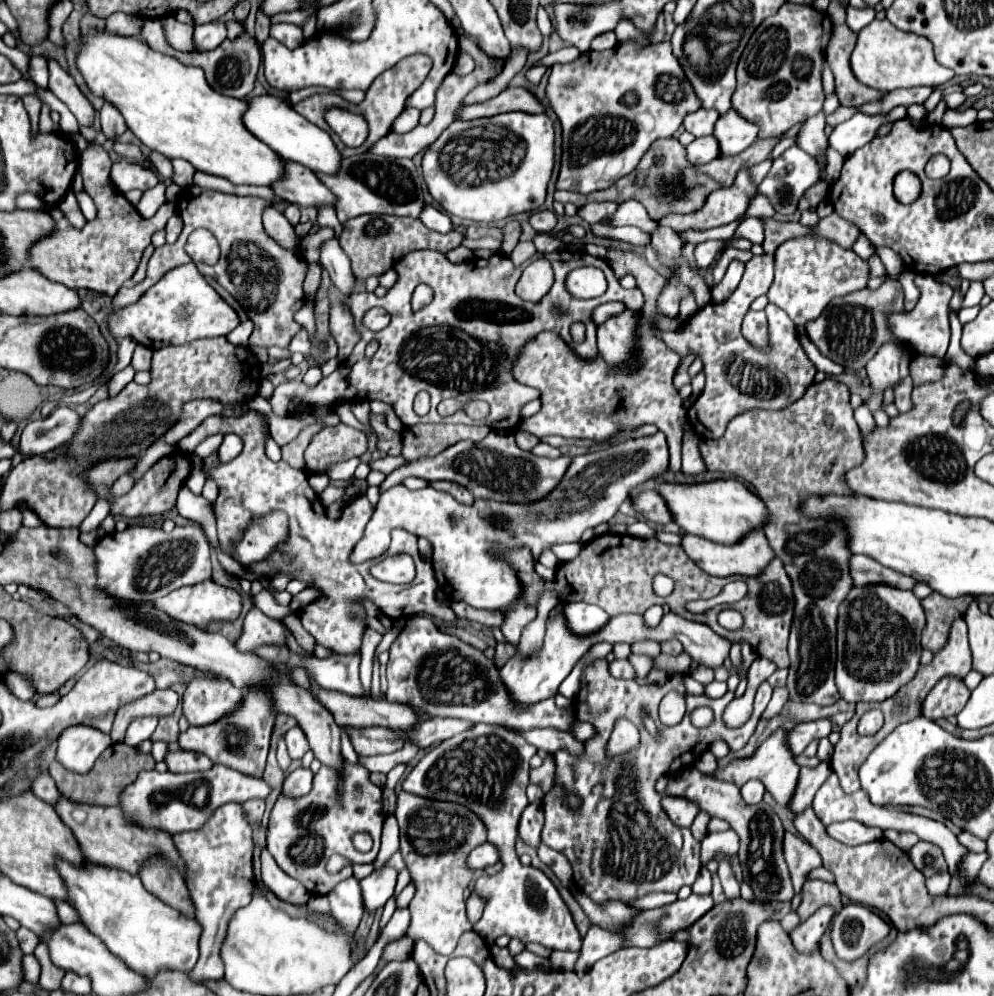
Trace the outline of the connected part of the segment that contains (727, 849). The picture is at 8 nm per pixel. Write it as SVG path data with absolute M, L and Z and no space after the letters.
M728 829L724 833L708 833L702 841L702 865L704 865L704 849L706 853L714 855L736 855L738 853L738 835Z

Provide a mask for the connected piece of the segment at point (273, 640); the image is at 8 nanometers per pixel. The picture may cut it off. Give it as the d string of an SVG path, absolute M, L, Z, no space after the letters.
M252 605L244 617L242 633L234 645L242 653L254 653L254 649L258 649L262 645L288 647L286 631L288 629L282 621L266 617L256 605Z

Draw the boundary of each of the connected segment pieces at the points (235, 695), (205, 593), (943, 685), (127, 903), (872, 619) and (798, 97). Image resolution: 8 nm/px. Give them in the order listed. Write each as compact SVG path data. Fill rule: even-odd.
M194 677L182 697L184 715L190 725L208 725L218 717L236 709L242 701L242 693L228 679Z
M206 579L206 581L190 585L190 587L174 589L166 597L160 597L154 603L154 607L164 611L166 615L170 615L176 621L182 621L182 623L188 623L188 625L194 625L200 629L208 629L208 625L214 621L236 621L242 613L242 595L236 589L218 585L214 579Z
M946 677L924 699L924 717L928 719L952 717L964 709L968 697L970 691L964 685L964 681Z
M58 859L56 865L68 887L68 903L78 909L82 923L136 973L152 979L162 969L184 973L194 969L200 957L202 937L202 925L198 919L182 915L174 907L148 893L138 875L94 863L76 869L74 865Z
M882 583L854 587L842 601L838 613L836 685L840 697L850 703L880 703L910 683L920 665L920 635L924 625L920 599L912 591Z
M784 3L776 15L764 19L750 37L740 61L738 61L738 87L732 95L732 107L746 119L758 125L758 139L780 137L784 131L806 121L822 111L822 69L826 61L826 47L832 39L832 19L828 13L814 9L812 5Z

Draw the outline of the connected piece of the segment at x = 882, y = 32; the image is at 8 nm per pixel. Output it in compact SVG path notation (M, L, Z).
M874 19L858 33L858 43L850 57L850 65L858 81L878 91L894 91L898 87L918 87L918 85L938 87L954 77L952 69L936 61L934 45L926 37L900 31L888 19L884 21Z

